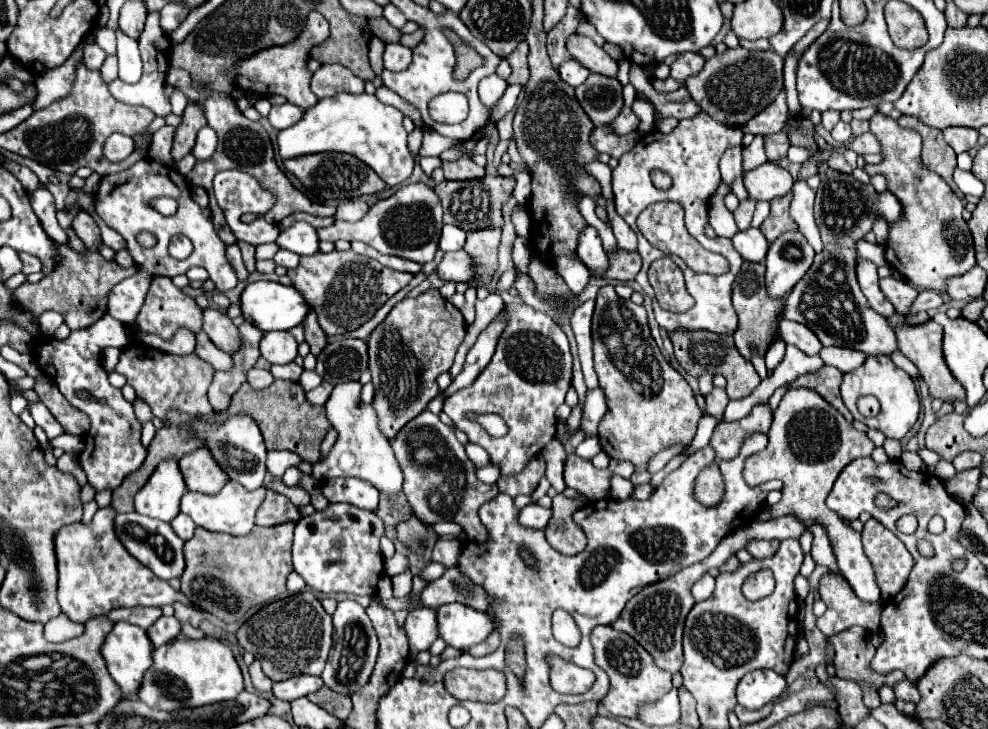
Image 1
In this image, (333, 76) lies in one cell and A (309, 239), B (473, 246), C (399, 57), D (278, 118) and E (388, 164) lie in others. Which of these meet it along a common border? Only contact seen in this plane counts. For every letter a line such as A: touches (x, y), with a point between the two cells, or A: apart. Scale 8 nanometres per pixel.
A: apart
B: apart
C: apart
D: apart
E: touches (341, 92)

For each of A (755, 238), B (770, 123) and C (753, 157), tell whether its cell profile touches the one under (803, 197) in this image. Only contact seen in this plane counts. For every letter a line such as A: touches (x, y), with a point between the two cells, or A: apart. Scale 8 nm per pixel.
A: apart
B: apart
C: apart

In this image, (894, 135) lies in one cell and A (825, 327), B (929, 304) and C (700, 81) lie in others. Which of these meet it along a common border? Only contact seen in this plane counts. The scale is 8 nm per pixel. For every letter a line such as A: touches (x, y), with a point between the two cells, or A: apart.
A: touches (901, 205)
B: touches (933, 290)
C: apart

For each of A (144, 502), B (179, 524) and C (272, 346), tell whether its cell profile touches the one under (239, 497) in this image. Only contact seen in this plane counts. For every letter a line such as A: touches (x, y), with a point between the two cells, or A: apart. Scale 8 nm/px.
A: touches (180, 502)
B: touches (190, 517)
C: apart

